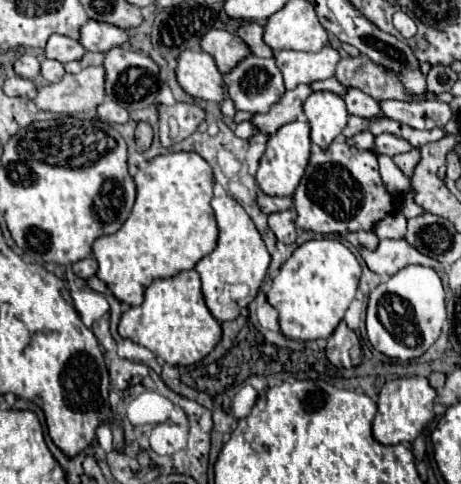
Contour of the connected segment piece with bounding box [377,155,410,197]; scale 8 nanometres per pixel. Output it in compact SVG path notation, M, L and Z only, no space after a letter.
M377 155L379 171L386 189L394 195L394 197L402 197L408 193L410 189L410 179L394 165L394 161L386 155Z

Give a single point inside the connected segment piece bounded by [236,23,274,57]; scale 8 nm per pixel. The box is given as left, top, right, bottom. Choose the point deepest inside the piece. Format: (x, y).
(251, 33)

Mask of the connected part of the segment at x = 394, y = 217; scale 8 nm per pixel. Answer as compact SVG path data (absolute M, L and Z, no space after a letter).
M400 211L390 213L374 225L374 233L378 239L402 239L406 233L406 217Z

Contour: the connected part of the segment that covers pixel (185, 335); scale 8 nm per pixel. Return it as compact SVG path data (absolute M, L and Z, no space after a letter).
M194 269L168 279L154 279L144 293L144 303L130 307L122 315L118 333L176 367L186 367L188 361L202 361L220 341L222 329L208 311L200 285L200 275Z

